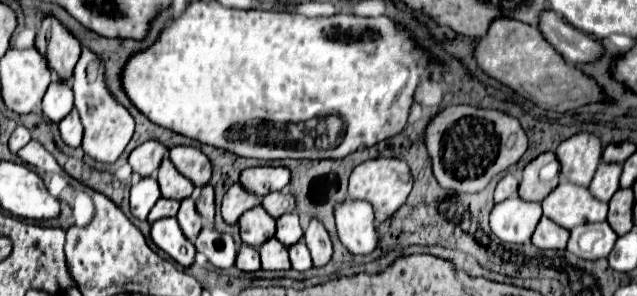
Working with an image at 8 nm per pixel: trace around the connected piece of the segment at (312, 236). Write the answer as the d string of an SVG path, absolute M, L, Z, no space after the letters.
M312 218L306 232L304 232L304 242L312 254L312 260L314 260L314 266L324 266L326 262L330 262L332 258L332 242L330 242L330 236L326 232L326 228L316 220Z

